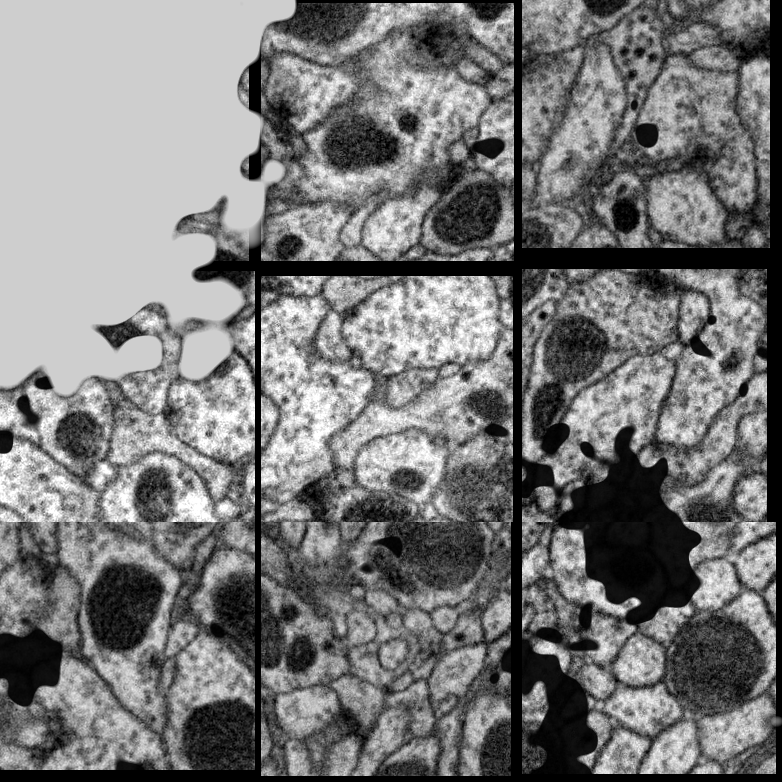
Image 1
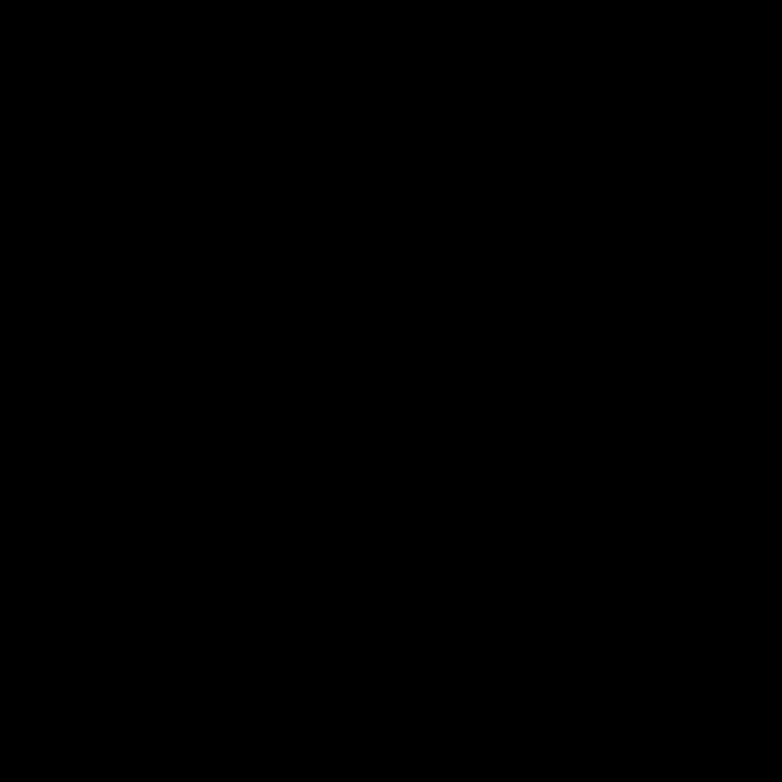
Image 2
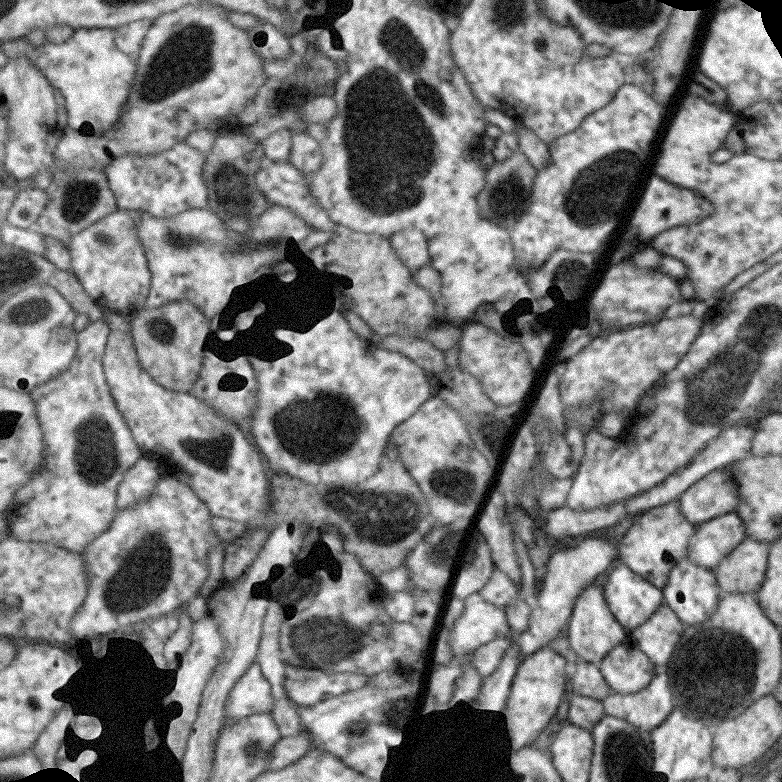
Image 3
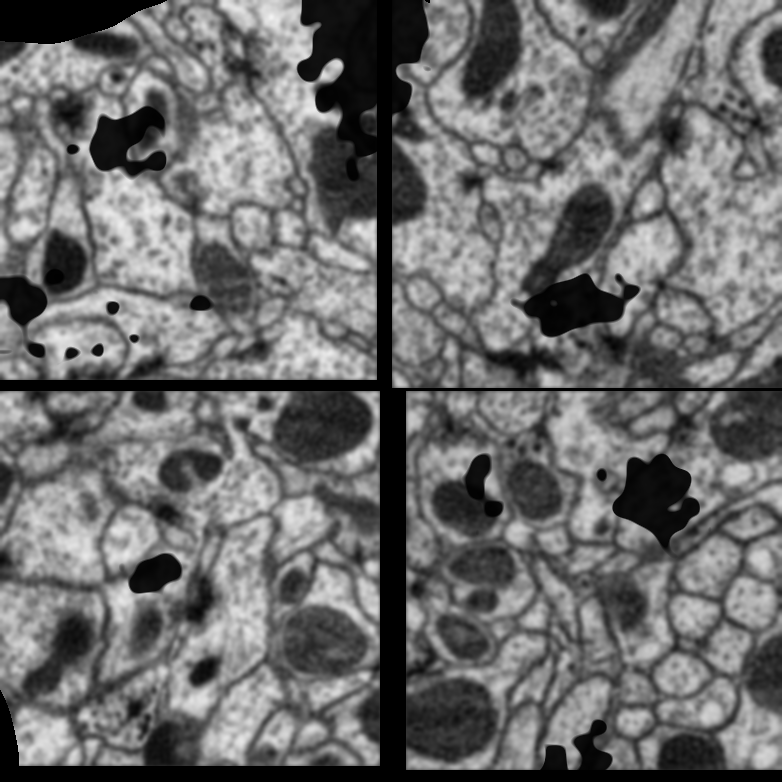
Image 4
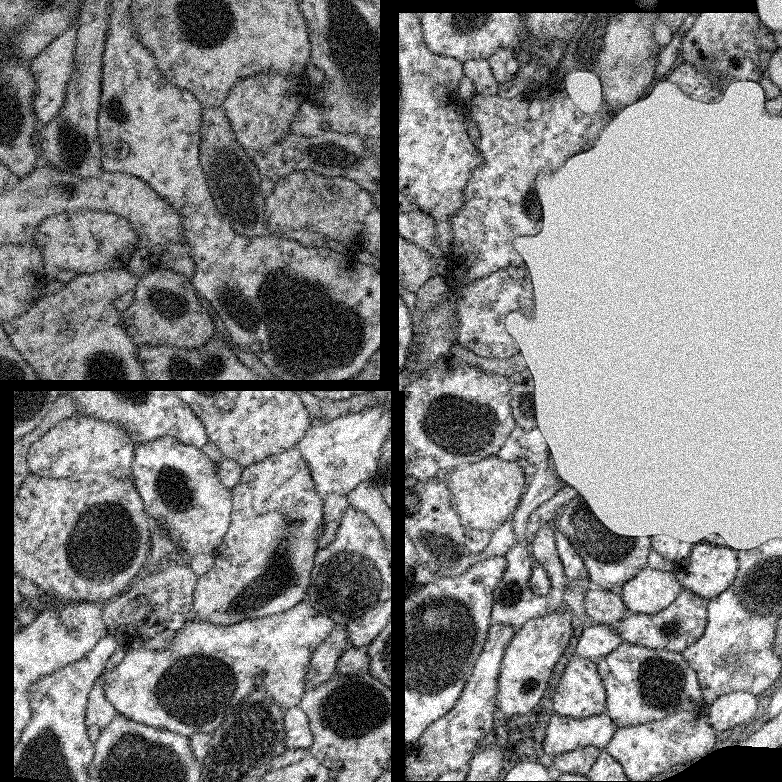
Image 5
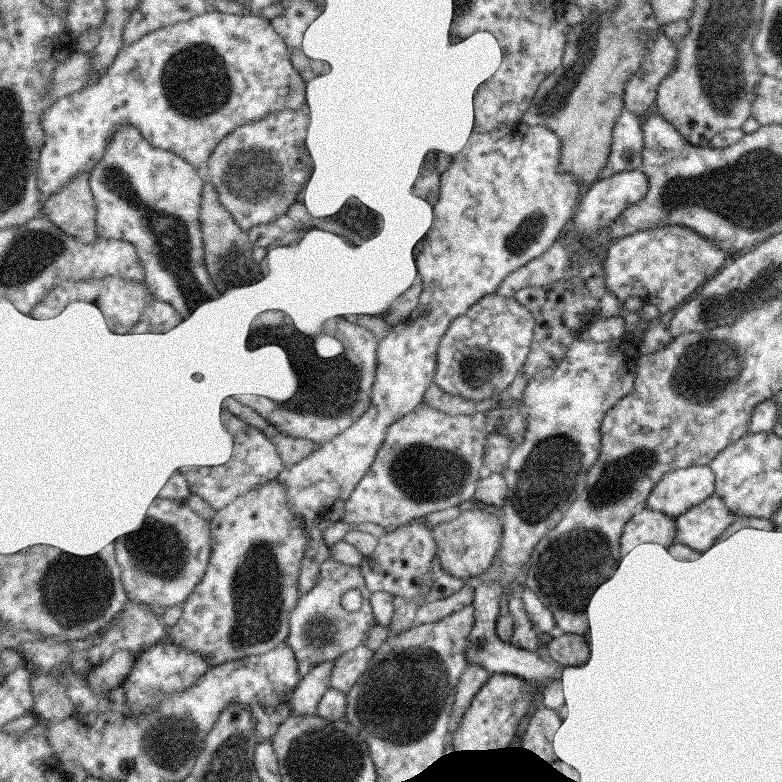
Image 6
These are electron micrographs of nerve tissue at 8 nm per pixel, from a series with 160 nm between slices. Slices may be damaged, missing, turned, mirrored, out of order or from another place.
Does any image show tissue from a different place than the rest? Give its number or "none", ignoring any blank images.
none

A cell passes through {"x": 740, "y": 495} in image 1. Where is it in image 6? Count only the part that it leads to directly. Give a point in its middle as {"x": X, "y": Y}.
{"x": 678, "y": 492}

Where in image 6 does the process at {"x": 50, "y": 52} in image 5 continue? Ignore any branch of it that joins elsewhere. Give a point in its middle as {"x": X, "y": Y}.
{"x": 188, "y": 85}

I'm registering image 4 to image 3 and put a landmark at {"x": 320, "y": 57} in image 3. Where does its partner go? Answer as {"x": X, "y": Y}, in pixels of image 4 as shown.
{"x": 265, "y": 125}

